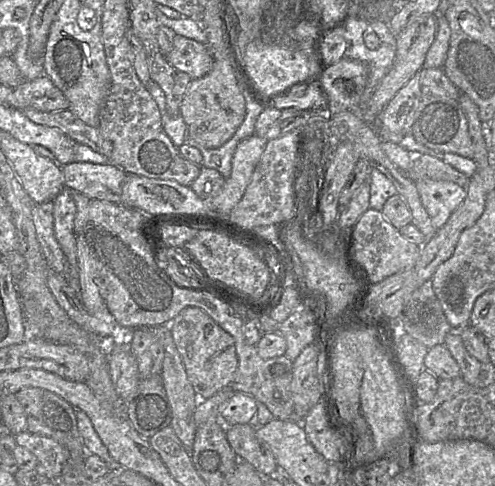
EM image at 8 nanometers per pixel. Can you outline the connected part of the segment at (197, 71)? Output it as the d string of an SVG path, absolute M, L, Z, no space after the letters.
M175 35L173 49L165 58L177 70L187 73L192 80L207 75L214 62L206 45L181 35Z

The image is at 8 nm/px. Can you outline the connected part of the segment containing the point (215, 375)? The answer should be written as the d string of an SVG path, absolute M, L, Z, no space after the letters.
M186 307L170 323L170 332L185 367L187 378L200 400L228 388L238 367L235 341L198 307Z

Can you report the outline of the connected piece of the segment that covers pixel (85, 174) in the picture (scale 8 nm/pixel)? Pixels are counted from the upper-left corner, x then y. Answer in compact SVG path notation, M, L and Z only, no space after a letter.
M72 162L62 166L64 186L87 197L121 203L122 187L128 176L115 164Z

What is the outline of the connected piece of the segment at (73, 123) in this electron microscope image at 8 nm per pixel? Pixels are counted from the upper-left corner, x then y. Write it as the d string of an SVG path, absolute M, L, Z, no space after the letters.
M26 108L23 113L34 123L57 128L78 144L86 145L110 159L113 151L112 143L103 138L98 128L81 121L70 110L42 112Z

